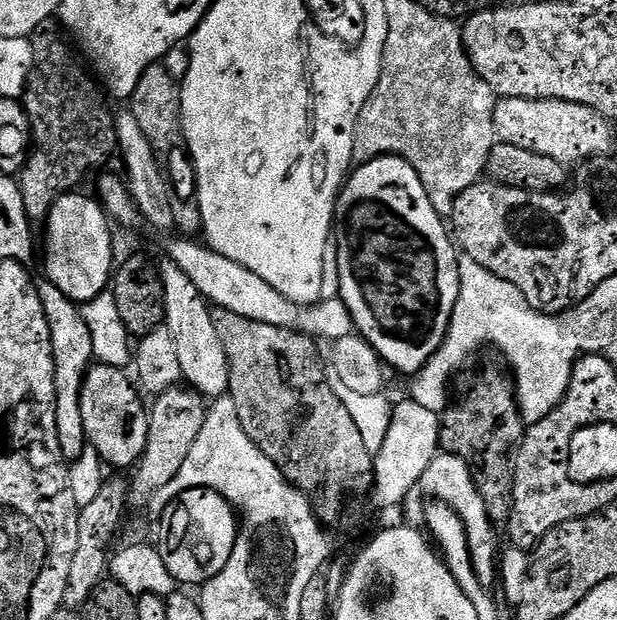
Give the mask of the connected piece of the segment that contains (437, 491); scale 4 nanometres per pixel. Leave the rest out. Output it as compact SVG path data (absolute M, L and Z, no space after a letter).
M439 452L432 459L428 471L424 471L420 482L421 492L431 493L431 498L448 504L464 523L467 531L468 547L471 549L471 561L474 564L476 575L484 586L493 586L496 581L496 570L500 565L500 548L496 527L488 515L488 507L484 507L484 499L480 499L480 491L476 491L476 483L470 474L466 461L451 453Z

